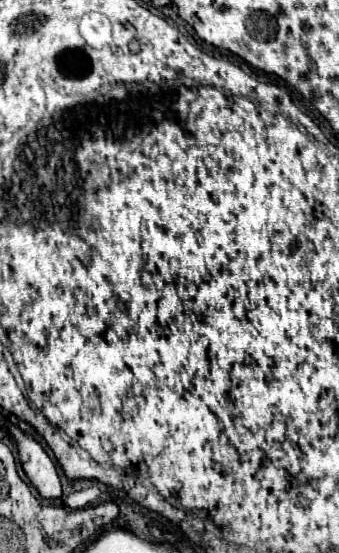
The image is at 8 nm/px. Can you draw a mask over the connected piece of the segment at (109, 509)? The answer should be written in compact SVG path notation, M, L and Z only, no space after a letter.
M104 502L104 504L98 504L98 506L102 506L102 526L116 520L118 514L120 514L120 510L118 510L118 506L114 502Z

